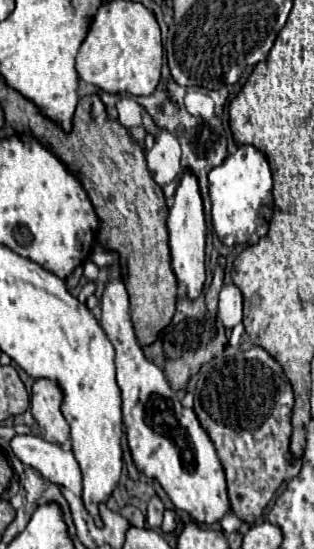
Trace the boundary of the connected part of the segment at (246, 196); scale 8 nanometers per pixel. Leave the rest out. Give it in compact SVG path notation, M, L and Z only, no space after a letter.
M239 146L235 154L209 172L209 196L213 204L213 230L225 246L257 244L267 234L273 218L271 168L261 150L255 146Z

